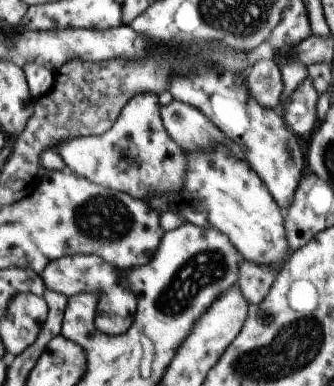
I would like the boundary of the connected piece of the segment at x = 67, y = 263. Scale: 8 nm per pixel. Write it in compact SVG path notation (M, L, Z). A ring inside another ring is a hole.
M89 254L61 256L45 265L40 277L45 288L65 297L79 295L79 293L97 293L94 315L94 326L97 331L108 336L117 336L129 329L136 310L134 294L129 291L127 281L119 275L119 270L100 257Z

